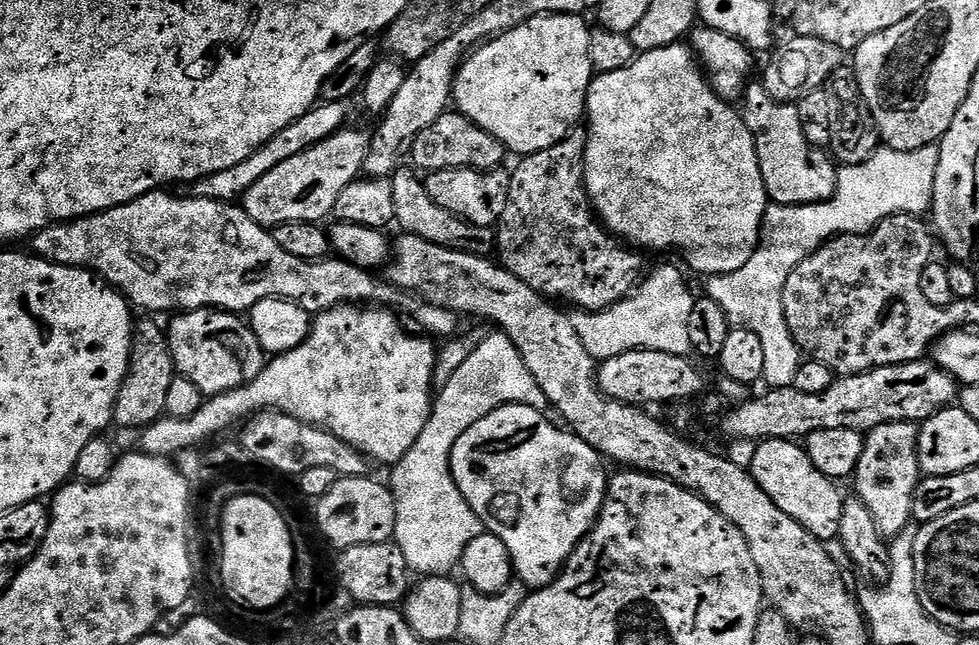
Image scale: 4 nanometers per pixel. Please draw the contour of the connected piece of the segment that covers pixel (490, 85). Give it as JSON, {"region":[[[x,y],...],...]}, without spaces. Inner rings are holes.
{"region":[[[576,14],[535,16],[530,22],[480,45],[460,65],[456,74],[456,82],[452,85],[455,107],[466,118],[482,126],[482,130],[500,139],[509,153],[517,152],[520,158],[538,150],[550,150],[550,146],[562,142],[562,138],[581,123],[588,102],[588,87],[594,79],[590,62],[590,28],[580,20],[583,19]]]}

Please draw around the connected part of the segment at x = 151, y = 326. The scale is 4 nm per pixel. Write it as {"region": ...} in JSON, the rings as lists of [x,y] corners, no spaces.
{"region":[[[137,319],[132,330],[132,357],[112,411],[115,427],[143,430],[161,419],[166,413],[166,397],[170,391],[170,382],[174,382],[178,374],[172,361],[165,329],[161,325],[159,328],[152,321],[155,319],[144,319],[148,320]]]}

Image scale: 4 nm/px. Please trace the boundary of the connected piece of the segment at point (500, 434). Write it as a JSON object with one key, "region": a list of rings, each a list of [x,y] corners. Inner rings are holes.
{"region":[[[507,404],[490,414],[486,414],[486,418],[482,418],[482,422],[474,422],[474,426],[470,426],[470,430],[466,430],[466,434],[462,434],[462,438],[458,438],[452,451],[452,473],[458,490],[462,490],[466,502],[470,502],[474,514],[478,514],[481,525],[491,535],[502,538],[502,542],[506,542],[506,550],[510,550],[512,555],[515,579],[520,580],[528,590],[544,588],[560,575],[560,571],[564,569],[564,564],[574,554],[576,547],[587,538],[592,527],[596,525],[596,520],[604,505],[610,479],[610,472],[604,469],[605,461],[600,453],[592,449],[585,440],[578,438],[575,432],[565,430],[559,423],[556,423],[557,425],[551,424],[544,415],[545,413],[539,408],[531,408],[525,404]]]}

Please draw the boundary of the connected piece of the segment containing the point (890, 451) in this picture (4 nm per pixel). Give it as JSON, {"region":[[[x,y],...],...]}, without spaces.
{"region":[[[913,421],[890,422],[872,429],[864,437],[862,458],[854,473],[855,495],[876,516],[885,537],[896,537],[906,525],[913,523],[914,490],[922,473],[918,462],[919,427]]]}

